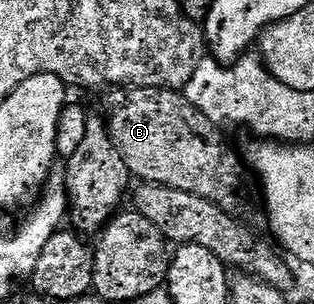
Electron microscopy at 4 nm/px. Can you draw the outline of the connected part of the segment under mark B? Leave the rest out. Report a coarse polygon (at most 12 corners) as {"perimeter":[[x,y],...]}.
{"perimeter":[[105,90],[133,180],[235,212],[240,161],[180,91]]}

